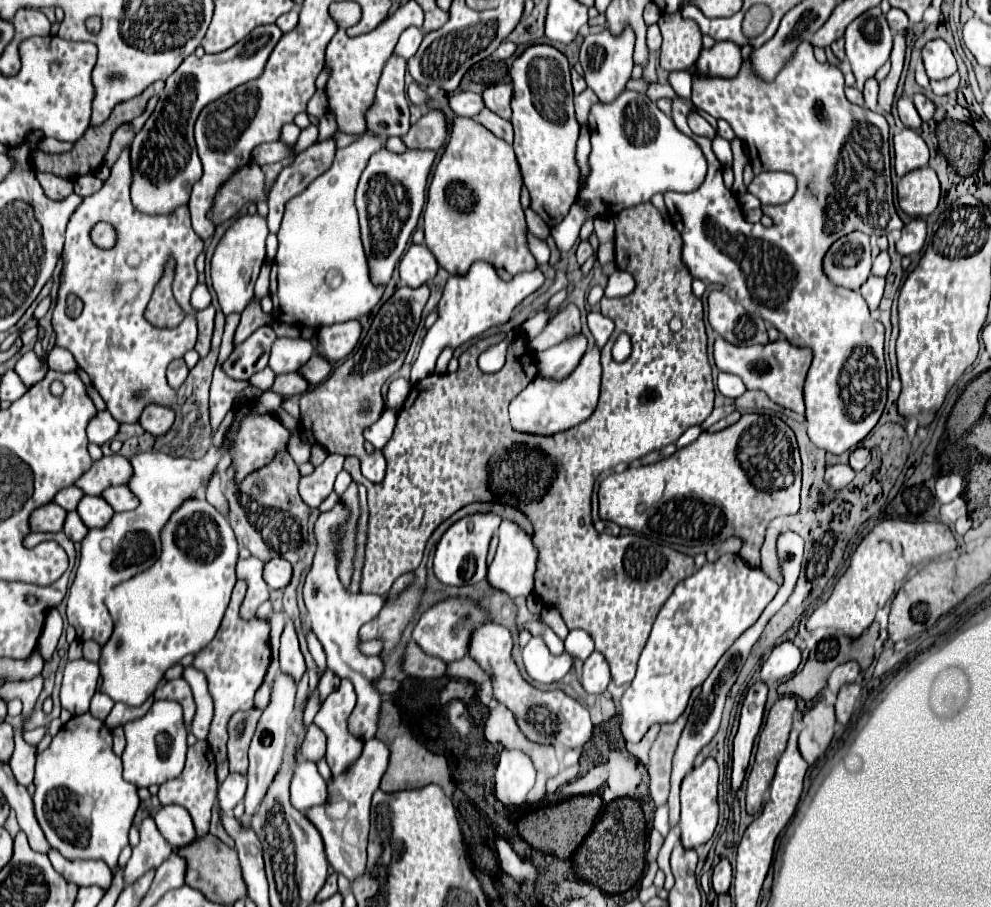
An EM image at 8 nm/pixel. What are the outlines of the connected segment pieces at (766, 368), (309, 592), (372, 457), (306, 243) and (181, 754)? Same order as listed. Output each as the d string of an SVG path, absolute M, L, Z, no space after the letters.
M720 335L714 341L714 363L720 371L738 375L746 389L762 389L774 403L780 407L792 409L796 413L804 413L804 397L802 385L806 373L812 363L812 351L804 347L794 347L786 339L778 339L768 345L750 345L750 347L736 347L730 345Z
M336 503L328 513L322 513L314 523L314 537L316 537L316 553L310 571L304 579L304 603L308 609L312 631L316 633L318 641L324 645L328 655L328 669L342 679L350 679L358 703L348 717L348 731L366 741L376 735L376 721L378 721L378 707L380 707L380 693L376 691L374 683L380 677L384 662L379 656L365 656L358 651L358 629L374 619L382 609L382 597L375 594L350 593L338 579L338 563L340 563L340 529L350 517L350 509L344 503Z
M426 283L416 289L406 285L396 289L396 293L374 315L374 323L370 325L366 337L358 343L356 351L350 353L328 375L326 381L310 387L300 397L300 427L310 429L316 443L326 447L328 453L358 457L360 467L364 469L364 477L374 483L382 481L382 473L386 473L386 460L380 449L376 449L374 453L368 453L364 449L362 431L364 427L378 421L384 411L380 389L388 381L388 377L392 377L402 367L428 297L430 289Z
M366 131L358 141L354 141L346 149L338 149L332 167L326 173L322 173L318 179L314 179L300 195L292 197L286 203L286 213L278 231L278 253L271 263L270 272L271 280L276 280L276 293L274 293L274 287L270 289L270 297L274 303L272 317L276 321L300 325L300 327L334 325L350 319L360 319L362 315L370 313L374 305L380 301L384 287L374 287L370 283L368 265L366 265L366 257L360 241L358 213L354 207L354 191L370 155L374 151L380 151L384 145L386 145L386 137Z
M154 701L150 711L134 721L124 725L126 749L122 755L124 779L136 787L162 785L178 777L186 761L186 727L182 719L182 705L178 701Z

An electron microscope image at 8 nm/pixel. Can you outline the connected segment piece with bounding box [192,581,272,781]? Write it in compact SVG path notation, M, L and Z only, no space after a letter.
M238 581L234 585L230 605L224 613L224 619L222 619L222 625L220 625L216 637L202 651L198 651L192 661L192 667L196 667L198 671L202 671L206 675L208 691L214 699L214 721L212 721L208 743L216 757L218 781L222 781L228 775L228 767L226 767L228 721L230 721L232 713L247 711L254 707L256 689L262 685L262 679L266 675L266 669L268 669L270 657L272 657L270 643L268 643L268 633L270 633L268 623L264 619L244 621L238 615L238 607L242 605L244 593L246 593L246 583Z

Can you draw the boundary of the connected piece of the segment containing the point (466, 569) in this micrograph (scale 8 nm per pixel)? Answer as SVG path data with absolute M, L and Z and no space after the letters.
M476 513L470 517L464 517L456 521L440 539L434 553L434 575L444 585L474 585L482 581L482 575L486 575L486 553L488 543L494 535L494 531L500 525L500 517L492 513Z

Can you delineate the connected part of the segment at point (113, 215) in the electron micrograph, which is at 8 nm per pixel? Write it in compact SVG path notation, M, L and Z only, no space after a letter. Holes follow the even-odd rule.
M124 149L102 189L84 197L68 221L62 279L52 313L56 343L68 349L90 375L106 409L120 423L136 423L142 409L150 403L172 407L174 389L166 381L166 367L172 359L184 357L196 343L196 309L190 305L190 293L196 285L194 261L204 249L202 239L190 225L188 205L180 205L162 217L142 213L130 201L130 185L130 149ZM100 221L110 223L116 231L116 245L112 249L100 249L90 239L92 227ZM168 259L176 261L172 293L186 317L176 329L158 329L144 319L144 309L164 275ZM70 293L84 301L84 311L76 319L68 319L64 313L64 301Z

